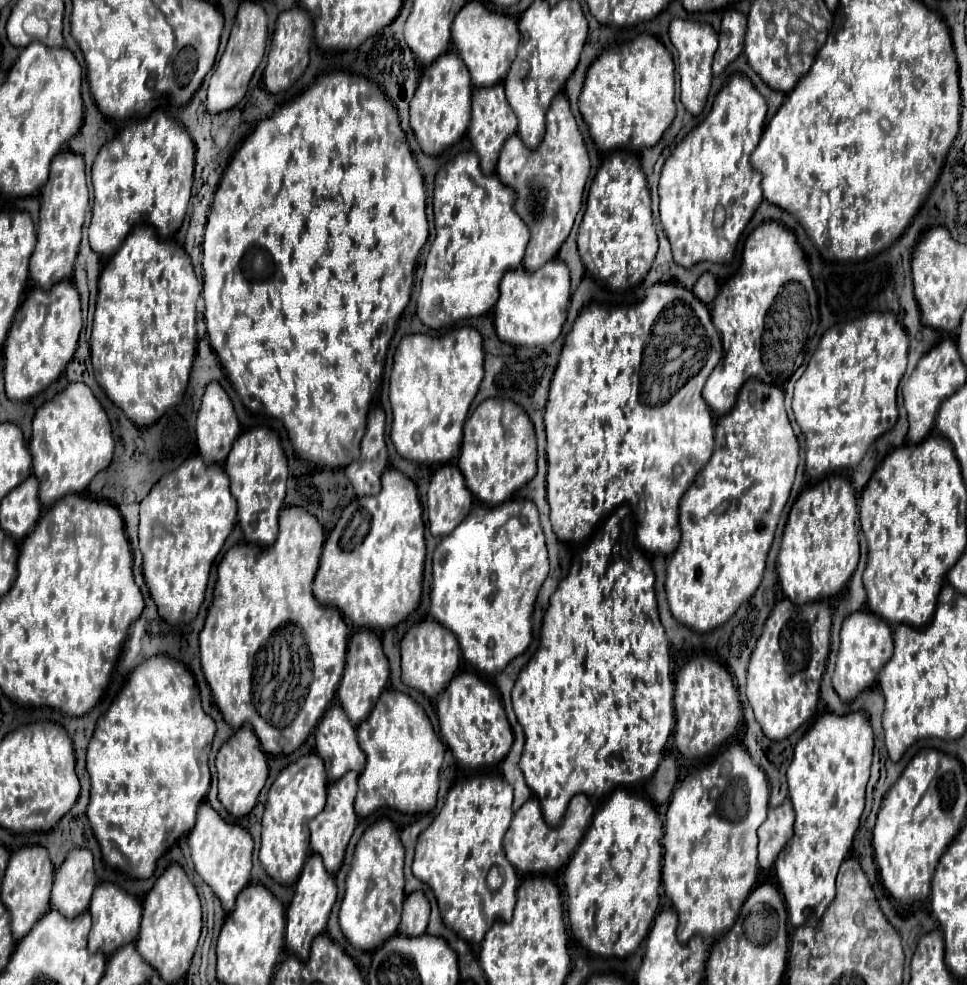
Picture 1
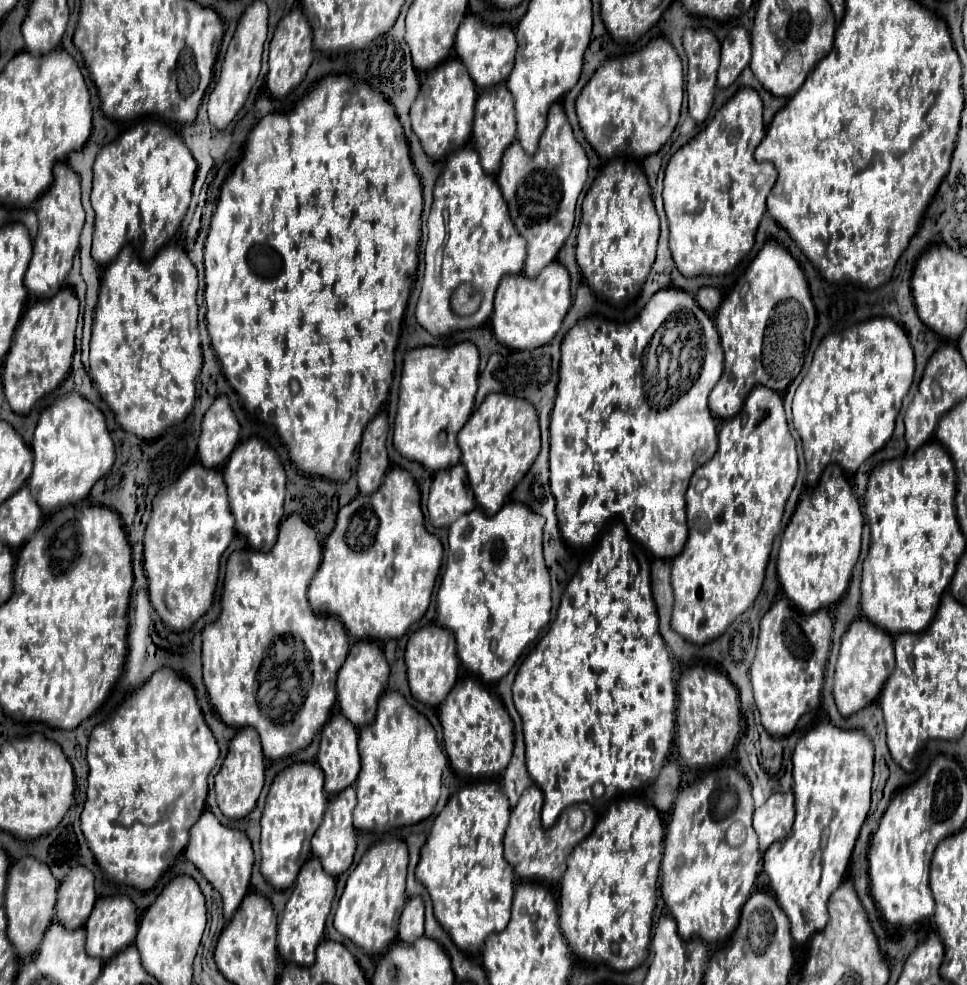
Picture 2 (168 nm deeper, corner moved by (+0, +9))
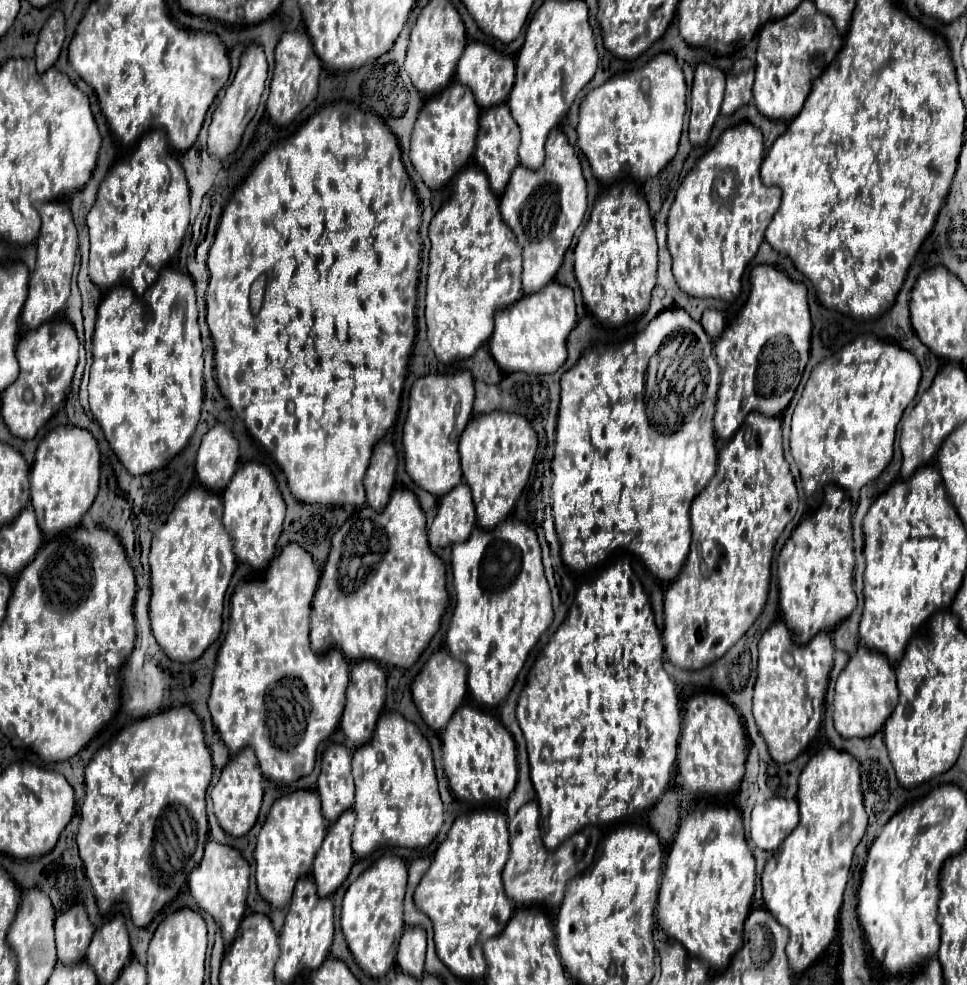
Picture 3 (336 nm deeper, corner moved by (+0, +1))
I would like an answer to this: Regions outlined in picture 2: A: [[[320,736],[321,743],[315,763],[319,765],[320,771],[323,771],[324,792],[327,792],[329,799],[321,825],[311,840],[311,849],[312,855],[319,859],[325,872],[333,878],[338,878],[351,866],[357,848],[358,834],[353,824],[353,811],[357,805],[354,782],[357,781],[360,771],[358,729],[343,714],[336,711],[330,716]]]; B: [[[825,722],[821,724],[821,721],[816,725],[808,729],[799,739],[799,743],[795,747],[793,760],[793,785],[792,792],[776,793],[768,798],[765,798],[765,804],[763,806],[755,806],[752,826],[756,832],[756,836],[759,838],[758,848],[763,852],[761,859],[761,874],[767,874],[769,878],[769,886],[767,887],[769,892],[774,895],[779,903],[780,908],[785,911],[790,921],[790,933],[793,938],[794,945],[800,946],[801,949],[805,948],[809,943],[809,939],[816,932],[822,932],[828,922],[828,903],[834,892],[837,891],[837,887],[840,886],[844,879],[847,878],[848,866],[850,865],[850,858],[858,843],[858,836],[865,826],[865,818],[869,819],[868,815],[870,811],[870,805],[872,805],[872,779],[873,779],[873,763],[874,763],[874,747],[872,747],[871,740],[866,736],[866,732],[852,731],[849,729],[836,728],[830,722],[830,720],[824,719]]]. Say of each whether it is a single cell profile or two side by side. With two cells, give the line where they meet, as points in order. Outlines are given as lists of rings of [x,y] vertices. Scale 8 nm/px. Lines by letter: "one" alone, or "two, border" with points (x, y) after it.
A: two, border (353, 785), (345, 787), (329, 798)
B: two, border (792, 790), (795, 815), (791, 829), (787, 835), (780, 840), (773, 841), (762, 851)

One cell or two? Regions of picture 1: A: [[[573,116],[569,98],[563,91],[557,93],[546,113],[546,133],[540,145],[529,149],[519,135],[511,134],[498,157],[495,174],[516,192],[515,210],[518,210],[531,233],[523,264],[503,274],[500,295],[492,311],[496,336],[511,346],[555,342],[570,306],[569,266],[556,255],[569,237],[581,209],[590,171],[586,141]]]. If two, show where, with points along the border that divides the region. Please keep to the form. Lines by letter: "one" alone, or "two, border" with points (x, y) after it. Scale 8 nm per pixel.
A: two, border (555, 258), (552, 257), (535, 269), (527, 269), (522, 266)

